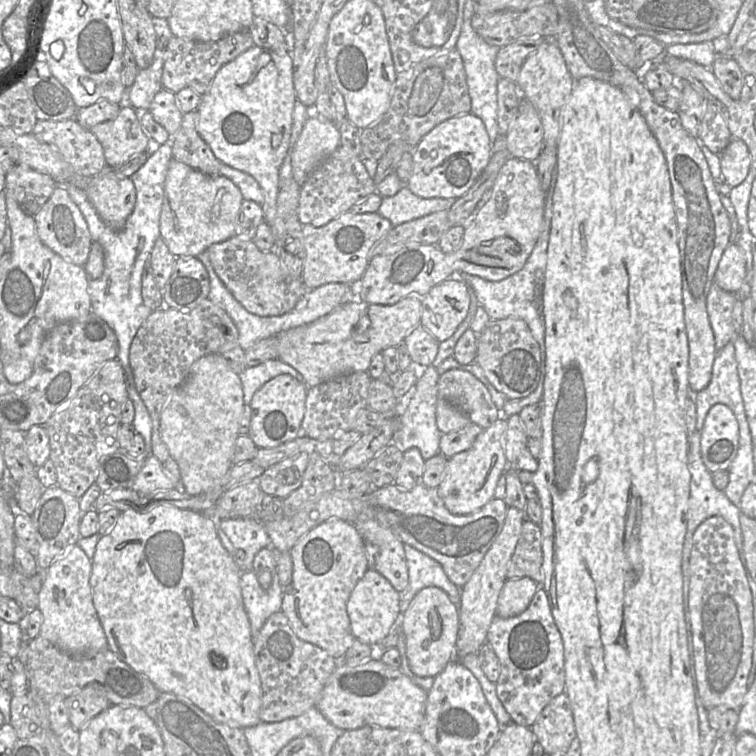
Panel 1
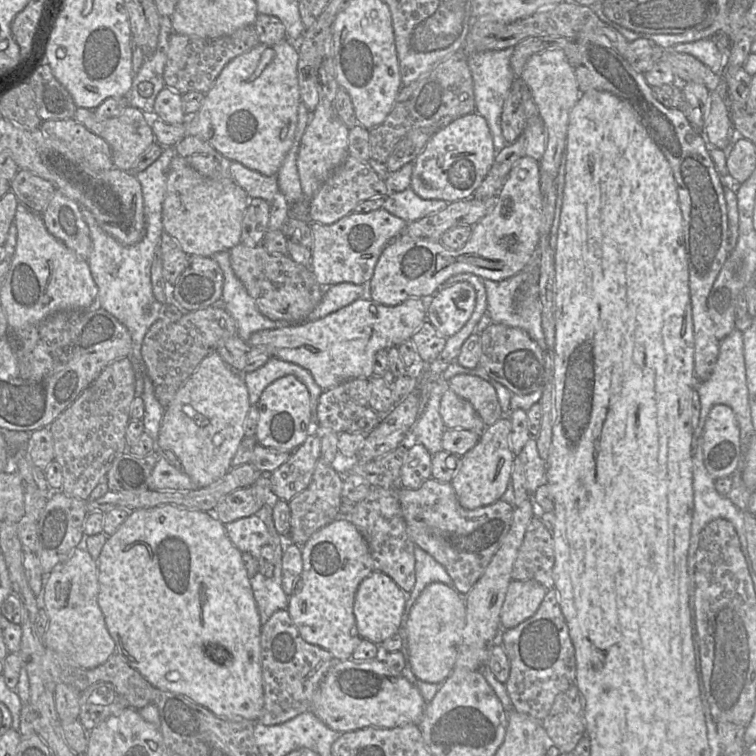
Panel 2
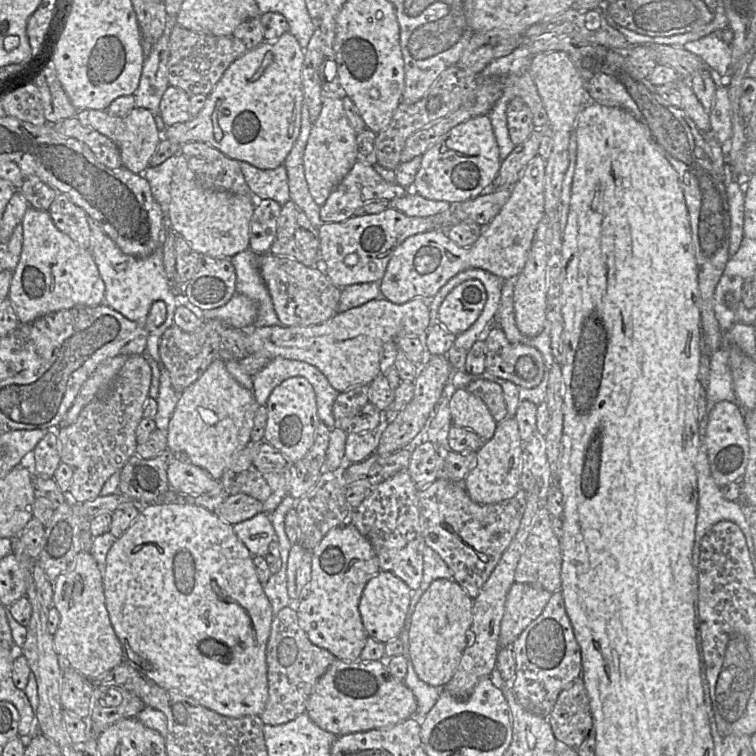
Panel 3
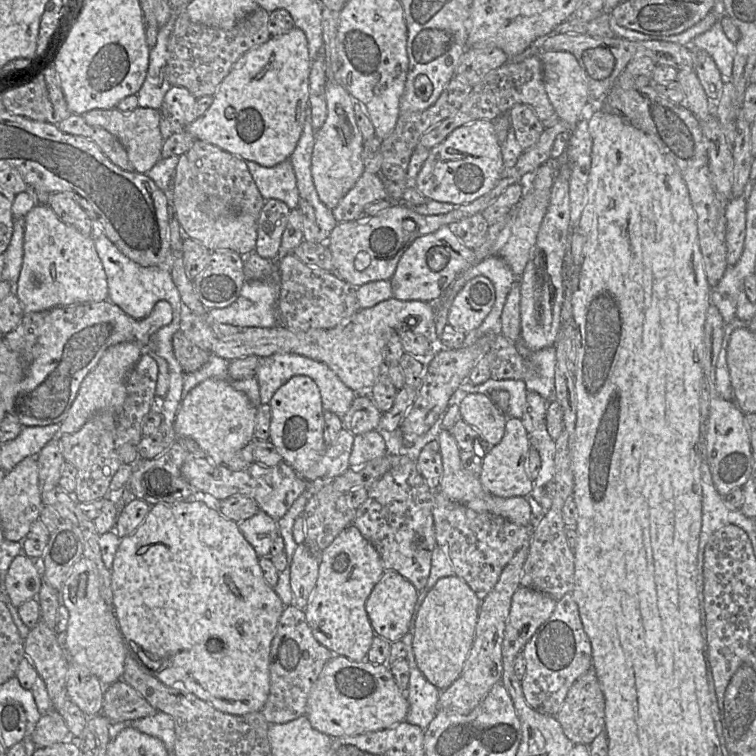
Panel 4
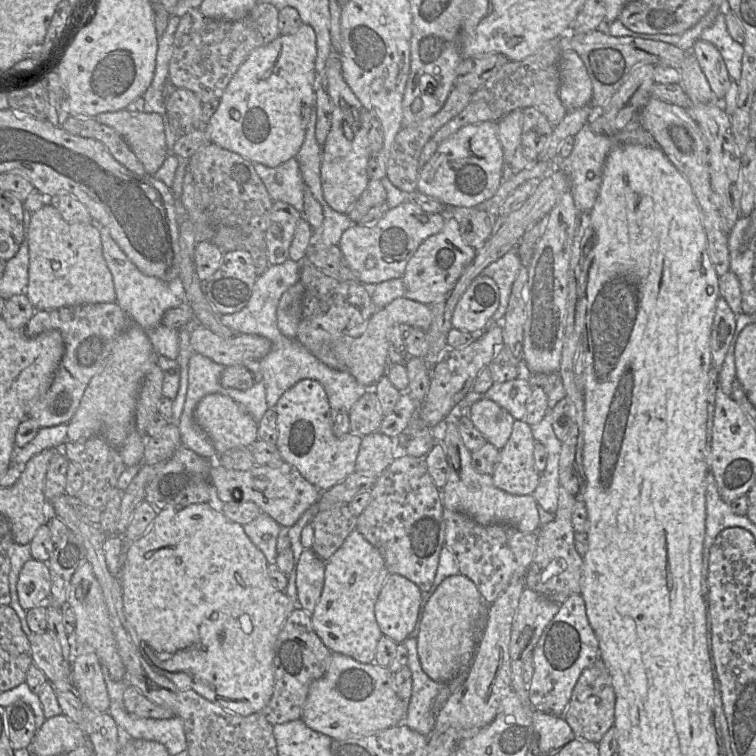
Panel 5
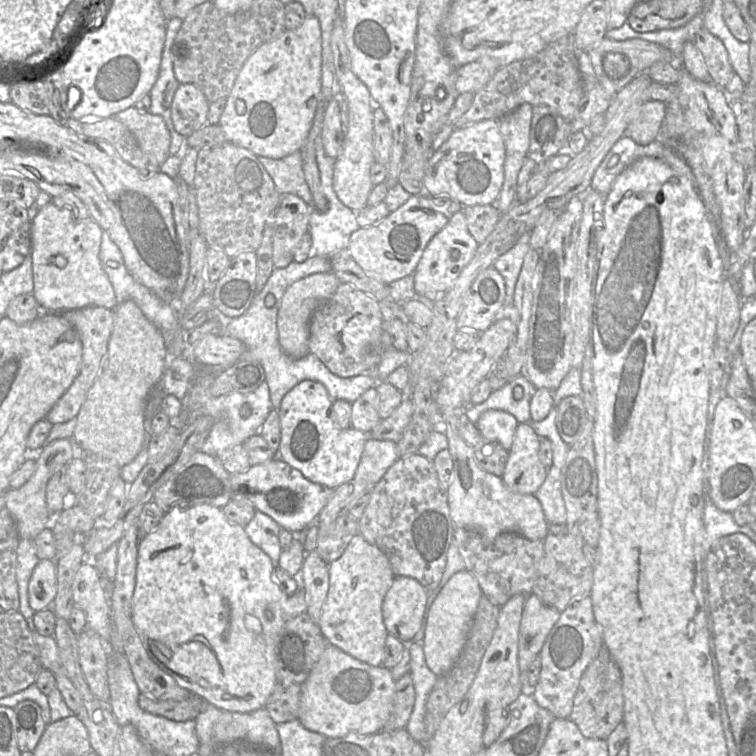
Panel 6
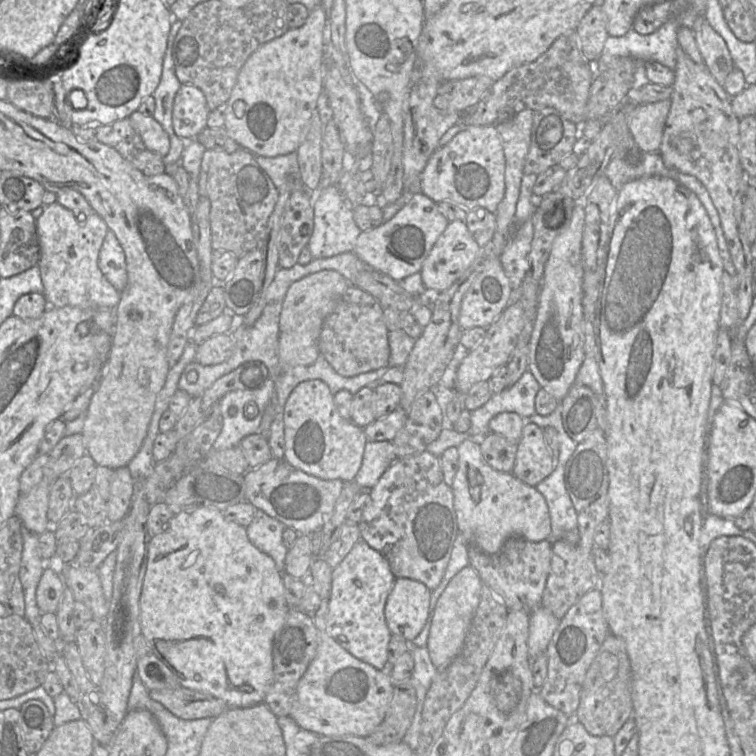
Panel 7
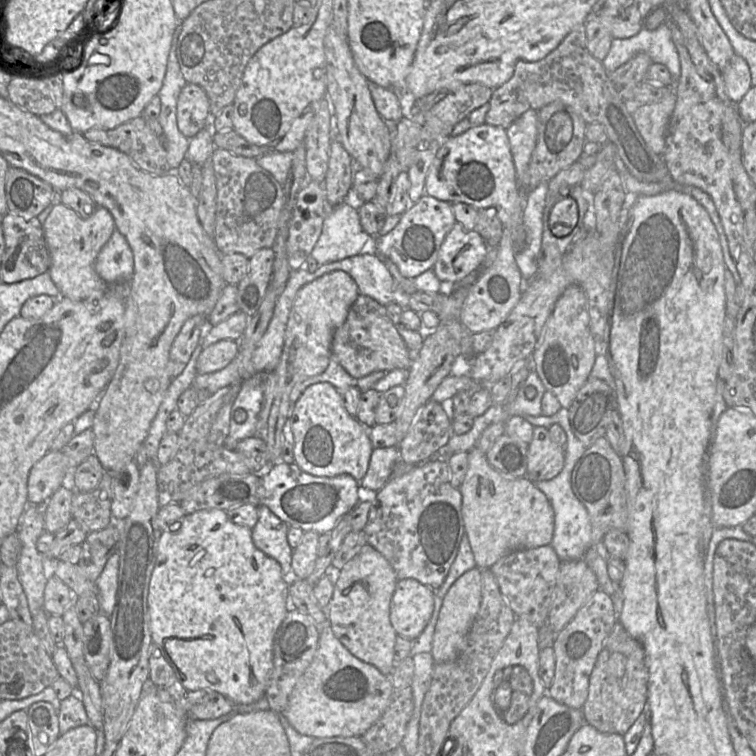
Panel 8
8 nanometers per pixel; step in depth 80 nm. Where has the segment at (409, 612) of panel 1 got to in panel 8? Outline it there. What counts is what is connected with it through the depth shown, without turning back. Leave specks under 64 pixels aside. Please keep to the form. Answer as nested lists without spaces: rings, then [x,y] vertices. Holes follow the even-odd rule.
[[[475,567],[462,574],[449,588],[439,612],[432,640],[431,655],[435,664],[451,662],[463,651],[471,625],[481,602],[481,575]]]

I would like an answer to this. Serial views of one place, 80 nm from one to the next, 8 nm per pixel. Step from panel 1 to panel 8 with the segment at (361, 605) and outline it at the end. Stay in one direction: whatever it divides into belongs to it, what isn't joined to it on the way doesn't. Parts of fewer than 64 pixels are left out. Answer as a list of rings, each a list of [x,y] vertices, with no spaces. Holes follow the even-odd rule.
[[[413,578],[398,579],[390,602],[390,621],[397,635],[415,640],[434,610],[434,593]]]

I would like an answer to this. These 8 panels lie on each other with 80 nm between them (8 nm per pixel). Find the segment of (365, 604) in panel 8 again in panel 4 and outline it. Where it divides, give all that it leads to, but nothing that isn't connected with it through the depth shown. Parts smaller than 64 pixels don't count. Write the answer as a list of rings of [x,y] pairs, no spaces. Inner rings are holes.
[[[351,524],[343,530],[319,557],[319,575],[304,608],[313,636],[334,655],[352,661],[366,661],[375,637],[365,604],[385,568],[376,548]]]

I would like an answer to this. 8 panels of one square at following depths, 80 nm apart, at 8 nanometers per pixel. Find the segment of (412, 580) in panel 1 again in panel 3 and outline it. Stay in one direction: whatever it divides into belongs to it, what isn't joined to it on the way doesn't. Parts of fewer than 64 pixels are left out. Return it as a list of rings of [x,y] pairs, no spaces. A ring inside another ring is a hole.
[[[428,546],[423,551],[423,578],[420,587],[413,592],[409,609],[406,616],[404,628],[408,628],[411,623],[411,616],[415,606],[423,593],[428,589],[431,583],[436,579],[453,579],[453,573],[440,557],[440,555]]]

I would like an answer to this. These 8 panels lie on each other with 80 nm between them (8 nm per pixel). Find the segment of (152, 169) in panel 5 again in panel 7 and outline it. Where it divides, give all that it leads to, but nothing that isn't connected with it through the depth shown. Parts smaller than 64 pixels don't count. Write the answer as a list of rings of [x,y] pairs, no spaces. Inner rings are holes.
[[[139,110],[133,112],[128,120],[141,136],[145,146],[164,158],[170,150],[170,139],[161,124],[153,116],[146,116]]]

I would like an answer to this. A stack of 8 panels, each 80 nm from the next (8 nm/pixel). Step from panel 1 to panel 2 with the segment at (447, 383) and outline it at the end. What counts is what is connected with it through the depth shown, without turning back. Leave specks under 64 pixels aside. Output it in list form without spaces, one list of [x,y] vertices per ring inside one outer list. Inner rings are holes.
[[[455,375],[449,380],[448,388],[469,401],[487,427],[504,416],[494,387],[478,376]]]

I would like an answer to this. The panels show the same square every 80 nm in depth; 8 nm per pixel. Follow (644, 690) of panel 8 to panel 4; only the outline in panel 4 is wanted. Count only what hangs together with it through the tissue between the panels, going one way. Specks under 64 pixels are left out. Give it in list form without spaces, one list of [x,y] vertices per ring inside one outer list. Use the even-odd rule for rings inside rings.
[[[592,667],[571,685],[555,717],[575,743],[589,745],[604,731],[605,697]]]

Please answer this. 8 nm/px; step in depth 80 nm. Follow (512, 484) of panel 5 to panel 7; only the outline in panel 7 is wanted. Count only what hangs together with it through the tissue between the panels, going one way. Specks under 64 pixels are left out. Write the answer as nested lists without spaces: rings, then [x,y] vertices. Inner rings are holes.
[[[526,423],[518,444],[512,474],[523,483],[535,487],[555,469],[553,458],[546,448],[543,429]]]

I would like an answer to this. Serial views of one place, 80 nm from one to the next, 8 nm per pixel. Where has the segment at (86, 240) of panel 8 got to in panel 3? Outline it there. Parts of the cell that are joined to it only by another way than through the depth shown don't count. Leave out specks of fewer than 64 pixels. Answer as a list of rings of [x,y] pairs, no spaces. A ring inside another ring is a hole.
[[[29,207],[21,225],[22,249],[8,293],[19,323],[30,323],[60,310],[104,303],[105,283],[89,249],[79,247],[58,230],[48,211]]]

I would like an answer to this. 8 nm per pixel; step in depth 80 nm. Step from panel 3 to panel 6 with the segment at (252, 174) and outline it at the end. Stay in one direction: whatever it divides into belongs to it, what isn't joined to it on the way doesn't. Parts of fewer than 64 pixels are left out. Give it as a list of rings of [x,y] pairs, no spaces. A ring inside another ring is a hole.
[[[300,151],[281,159],[258,158],[271,176],[280,195],[294,194],[308,205],[312,205],[312,195],[304,177]]]

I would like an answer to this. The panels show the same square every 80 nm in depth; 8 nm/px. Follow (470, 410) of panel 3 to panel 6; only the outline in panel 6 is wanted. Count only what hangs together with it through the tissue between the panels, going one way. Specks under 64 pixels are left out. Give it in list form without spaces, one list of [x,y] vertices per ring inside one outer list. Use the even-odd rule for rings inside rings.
[[[490,409],[480,415],[476,426],[484,439],[498,442],[506,450],[509,450],[518,424],[517,419],[510,413]]]

